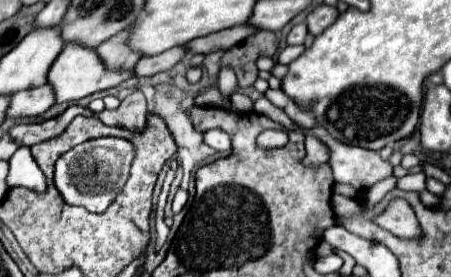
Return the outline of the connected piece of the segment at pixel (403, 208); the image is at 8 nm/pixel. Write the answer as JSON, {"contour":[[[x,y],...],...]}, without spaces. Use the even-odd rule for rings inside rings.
{"contour":[[[392,200],[386,212],[378,218],[374,218],[384,230],[396,234],[396,236],[418,236],[418,220],[414,216],[414,210],[406,200]]]}

